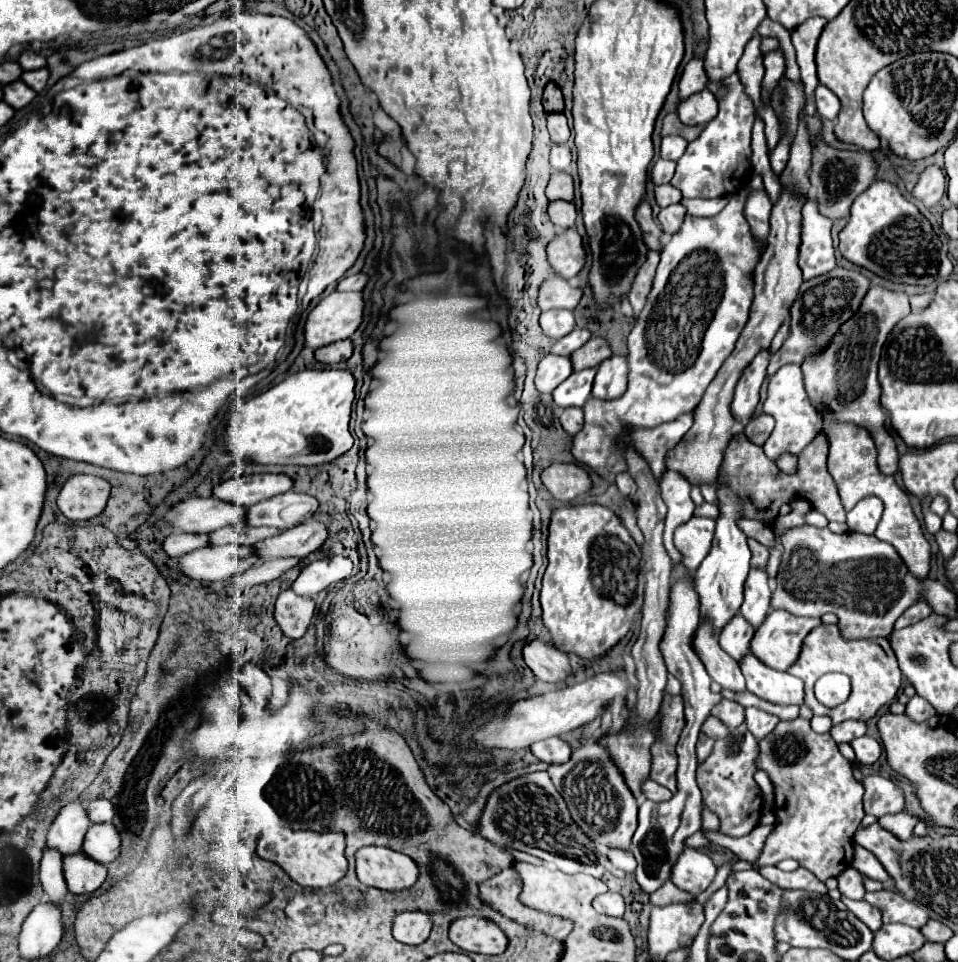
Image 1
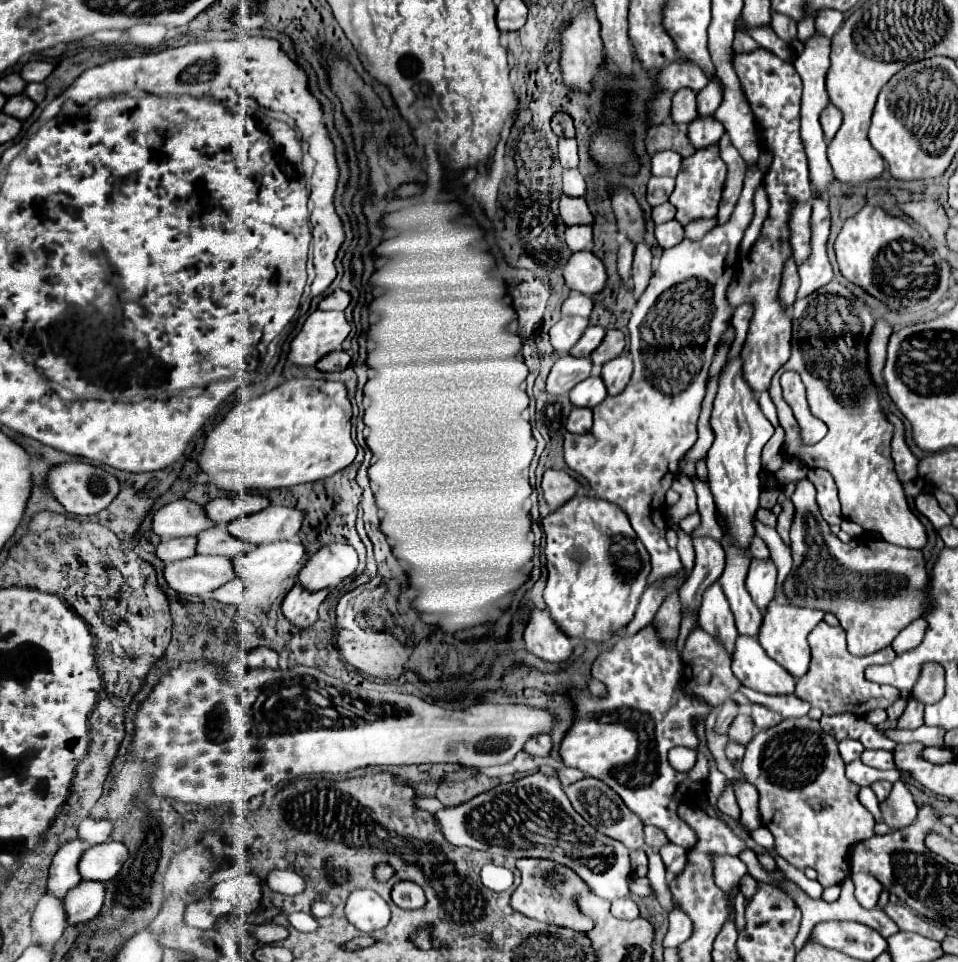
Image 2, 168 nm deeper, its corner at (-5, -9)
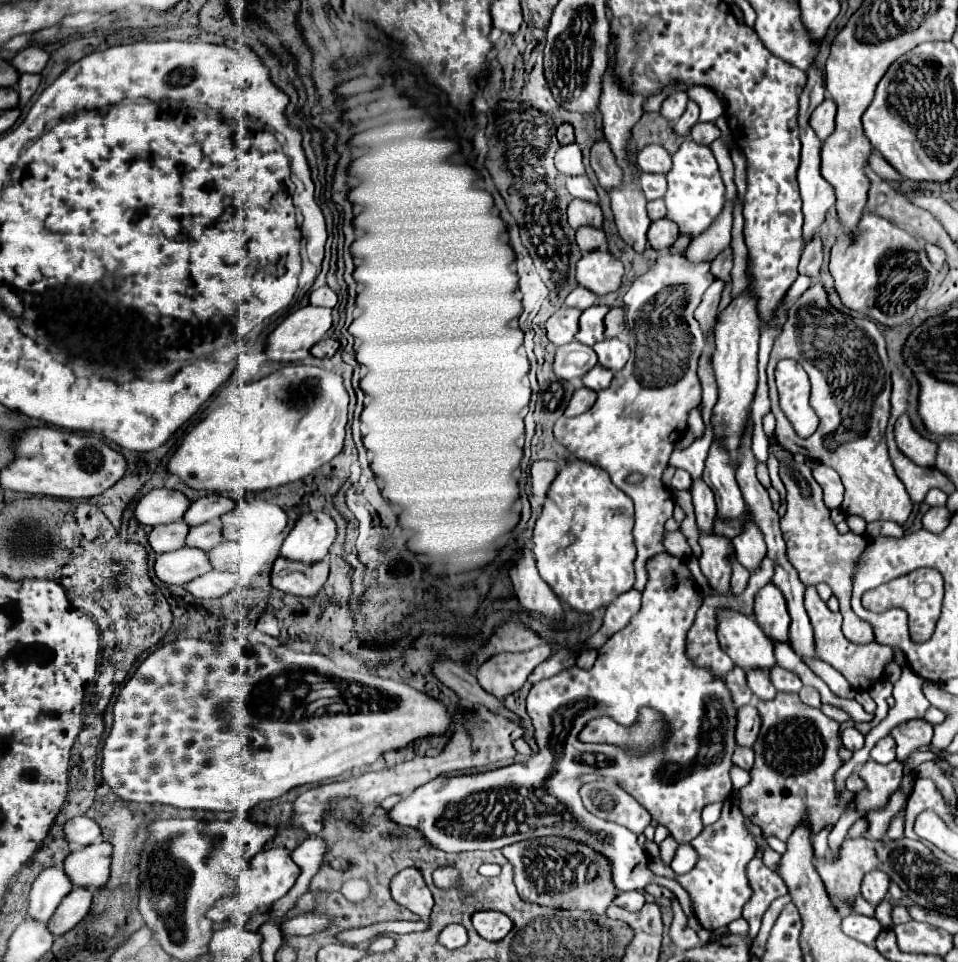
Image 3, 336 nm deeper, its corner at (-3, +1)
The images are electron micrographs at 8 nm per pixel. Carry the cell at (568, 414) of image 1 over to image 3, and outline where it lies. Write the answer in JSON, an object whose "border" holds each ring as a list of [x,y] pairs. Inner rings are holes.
{"border":[[[582,387],[582,389],[574,391],[574,395],[572,395],[572,399],[570,399],[570,403],[568,403],[564,415],[566,415],[566,417],[582,415],[582,413],[586,413],[586,411],[594,405],[594,401],[596,401],[596,393]]]}

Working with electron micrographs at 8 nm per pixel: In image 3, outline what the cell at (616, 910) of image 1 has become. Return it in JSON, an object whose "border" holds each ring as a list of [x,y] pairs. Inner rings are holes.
{"border":[[[626,891],[614,897],[614,905],[624,907],[628,911],[638,911],[644,905],[644,895],[640,891]]]}

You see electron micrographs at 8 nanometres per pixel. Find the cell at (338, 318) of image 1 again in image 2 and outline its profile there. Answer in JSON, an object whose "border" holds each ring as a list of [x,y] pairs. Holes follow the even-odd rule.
{"border":[[[314,311],[304,321],[300,333],[290,341],[288,361],[310,367],[326,353],[340,349],[348,333],[350,325],[342,311]]]}

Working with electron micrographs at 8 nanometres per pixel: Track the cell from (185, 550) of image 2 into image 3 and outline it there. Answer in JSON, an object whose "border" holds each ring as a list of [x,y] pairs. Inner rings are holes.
{"border":[[[184,521],[168,523],[168,525],[158,525],[152,529],[148,535],[148,543],[156,553],[168,553],[176,551],[186,545],[186,535],[188,535],[188,525]]]}

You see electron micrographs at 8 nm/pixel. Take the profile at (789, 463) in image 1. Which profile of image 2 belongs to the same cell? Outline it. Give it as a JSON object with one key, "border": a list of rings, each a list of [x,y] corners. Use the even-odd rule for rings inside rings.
{"border":[[[808,479],[796,485],[792,503],[796,507],[790,529],[794,565],[784,583],[790,603],[834,613],[848,635],[848,651],[852,655],[862,657],[888,647],[908,623],[924,613],[928,571],[922,551],[896,547],[876,537],[866,539],[866,535],[842,543],[820,515],[816,489]]]}

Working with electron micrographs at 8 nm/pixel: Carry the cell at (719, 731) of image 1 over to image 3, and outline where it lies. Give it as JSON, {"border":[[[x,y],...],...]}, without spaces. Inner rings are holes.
{"border":[[[736,745],[734,755],[732,755],[732,761],[734,761],[736,765],[740,765],[742,769],[750,771],[750,767],[752,767],[752,763],[754,763],[754,753],[752,753],[752,749],[750,749],[750,747]]]}

